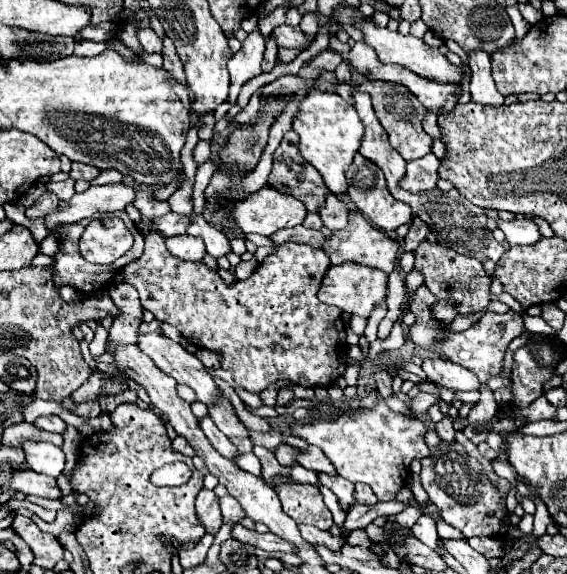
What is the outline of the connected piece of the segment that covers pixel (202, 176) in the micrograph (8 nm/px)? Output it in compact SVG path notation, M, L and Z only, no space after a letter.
M207 161L207 163L203 163L199 169L197 169L195 175L195 183L193 187L193 206L195 213L203 213L203 199L201 197L205 197L205 189L207 189L207 185L209 185L209 181L211 181L211 177L213 175L213 171L217 169L217 161Z

